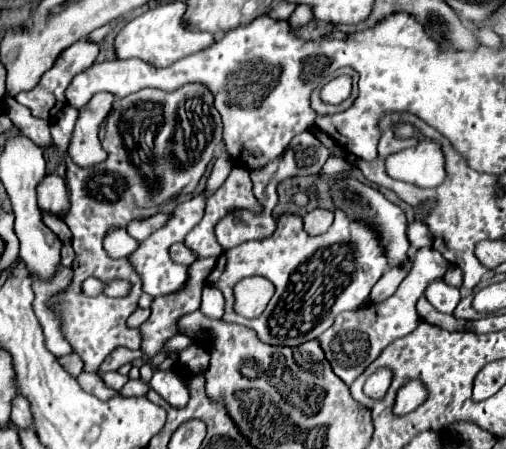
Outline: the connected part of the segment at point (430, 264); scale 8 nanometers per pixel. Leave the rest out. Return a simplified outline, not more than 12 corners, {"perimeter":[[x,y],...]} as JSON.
{"perimeter":[[421,248],[393,296],[341,312],[317,338],[347,386],[421,324],[449,262]]}

